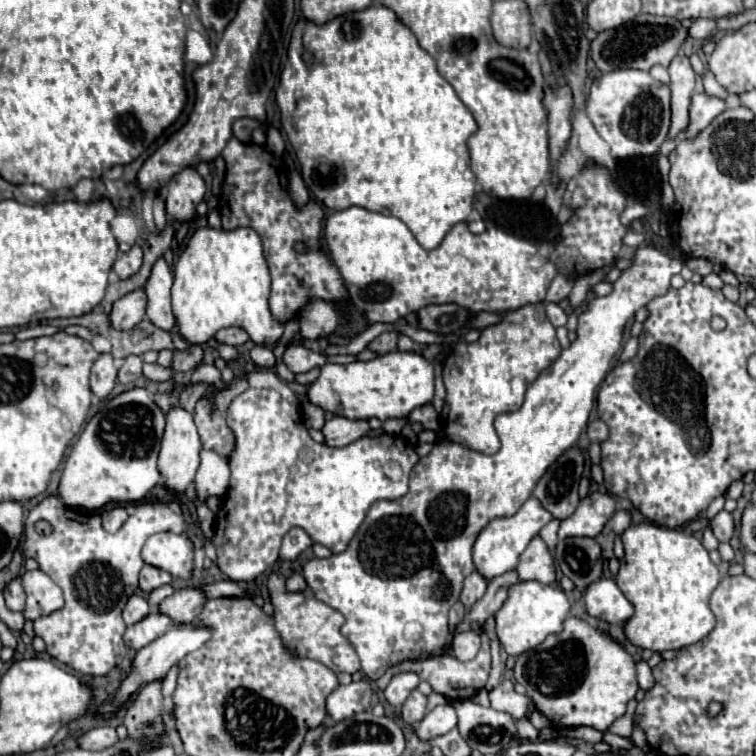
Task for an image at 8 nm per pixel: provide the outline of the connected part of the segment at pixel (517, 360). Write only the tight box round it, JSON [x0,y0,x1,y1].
[443,303,561,455]

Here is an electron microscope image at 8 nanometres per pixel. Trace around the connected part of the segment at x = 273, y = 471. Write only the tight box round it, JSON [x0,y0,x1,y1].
[213,371,419,581]

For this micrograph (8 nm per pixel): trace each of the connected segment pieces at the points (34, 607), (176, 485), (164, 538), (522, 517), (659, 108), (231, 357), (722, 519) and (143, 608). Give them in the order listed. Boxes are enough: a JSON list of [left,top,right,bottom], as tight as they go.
[[21,571,63,619],[159,407,201,493],[143,533,193,579],[473,497,551,581],[587,69,671,159],[209,339,237,365],[711,511,735,541],[123,595,151,625]]

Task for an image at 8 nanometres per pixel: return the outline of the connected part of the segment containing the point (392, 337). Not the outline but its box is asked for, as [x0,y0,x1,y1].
[369,331,401,355]

